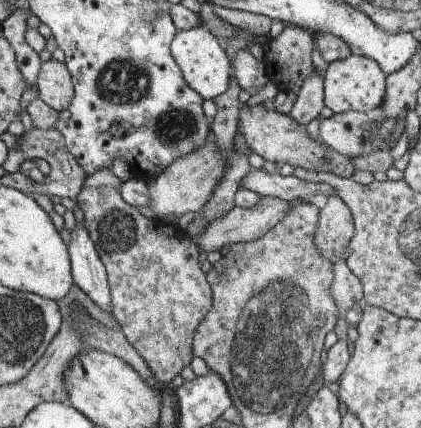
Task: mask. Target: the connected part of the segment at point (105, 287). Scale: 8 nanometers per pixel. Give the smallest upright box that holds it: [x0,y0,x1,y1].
[70,214,111,312]

